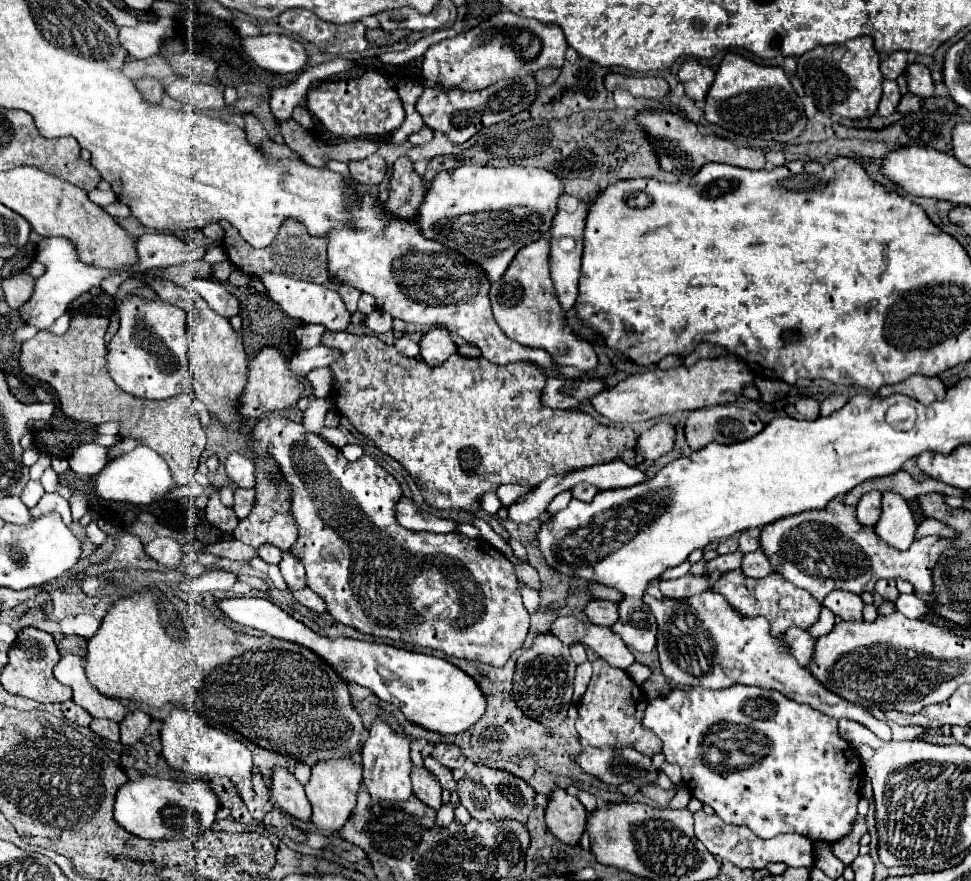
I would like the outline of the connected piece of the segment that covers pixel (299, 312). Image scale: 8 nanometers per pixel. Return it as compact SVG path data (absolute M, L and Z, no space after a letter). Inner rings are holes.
M265 272L263 276L259 276L259 282L265 286L265 294L275 304L279 304L279 308L291 318L297 318L301 322L323 324L331 332L339 332L339 330L345 330L349 326L351 314L345 308L341 296L335 290L329 290L329 288L319 286L319 284L305 282L305 280L293 280L293 278L281 276L281 274L273 274L273 272Z

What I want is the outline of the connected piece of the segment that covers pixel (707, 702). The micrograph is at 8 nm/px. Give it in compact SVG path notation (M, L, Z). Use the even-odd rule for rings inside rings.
M733 684L723 690L677 688L649 702L643 724L661 738L667 762L681 766L691 794L709 804L723 822L747 826L761 838L797 832L811 840L837 842L851 832L863 770L857 752L839 736L835 718L797 704L781 692Z

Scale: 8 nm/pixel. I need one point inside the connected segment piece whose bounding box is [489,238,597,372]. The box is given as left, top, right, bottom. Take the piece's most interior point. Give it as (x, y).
(525, 304)

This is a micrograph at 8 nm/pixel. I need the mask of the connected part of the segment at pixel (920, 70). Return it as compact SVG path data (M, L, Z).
M909 64L905 68L905 78L907 78L907 86L909 86L911 94L915 94L919 98L931 98L933 96L933 80L931 80L931 72L927 66Z

